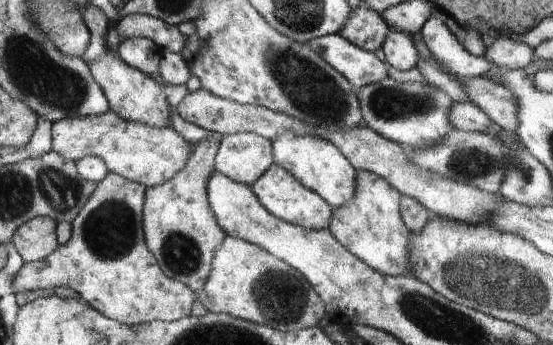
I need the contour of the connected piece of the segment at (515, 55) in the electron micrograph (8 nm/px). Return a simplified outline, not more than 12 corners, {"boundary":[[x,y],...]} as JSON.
{"boundary":[[497,38],[482,58],[499,69],[525,70],[532,49]]}

